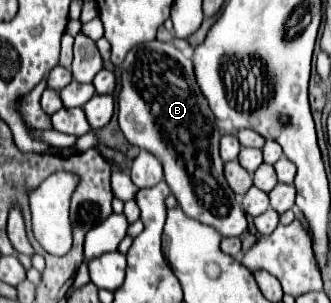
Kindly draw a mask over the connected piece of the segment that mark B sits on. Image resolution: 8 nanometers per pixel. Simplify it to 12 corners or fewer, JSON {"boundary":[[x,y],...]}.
{"boundary":[[148,41],[120,65],[118,125],[186,215],[240,237],[192,61]]}

